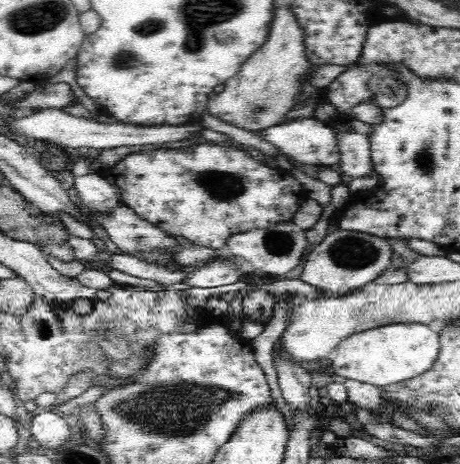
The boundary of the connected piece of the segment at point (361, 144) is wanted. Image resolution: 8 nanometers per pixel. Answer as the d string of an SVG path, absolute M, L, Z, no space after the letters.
M339 130L337 145L340 155L339 170L343 174L362 181L374 174L368 136L353 130Z

